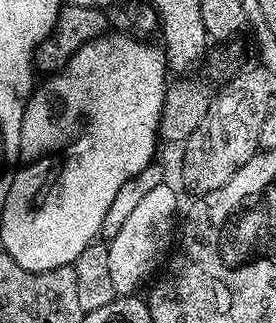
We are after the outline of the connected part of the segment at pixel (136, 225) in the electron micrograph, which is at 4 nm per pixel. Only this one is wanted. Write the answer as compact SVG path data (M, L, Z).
M164 183L153 187L153 191L149 191L149 195L145 195L145 199L141 199L138 207L133 207L133 212L130 213L129 219L121 227L121 231L117 231L117 235L110 238L107 245L109 275L113 278L116 294L138 294L139 288L143 285L143 280L155 268L157 268L156 270L160 268L161 262L168 256L169 250L172 248L173 237L171 241L171 232L174 229L176 232L177 229L175 212L179 209L179 197L170 189L169 185Z

